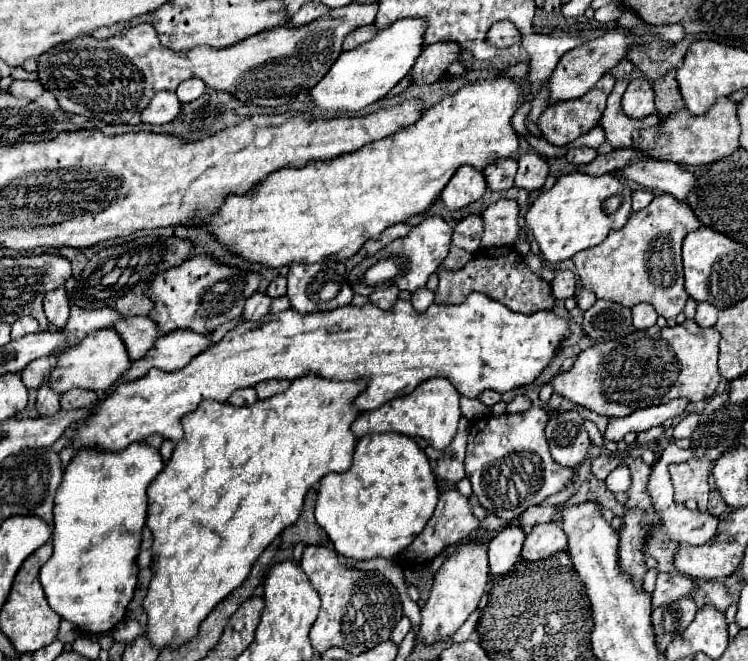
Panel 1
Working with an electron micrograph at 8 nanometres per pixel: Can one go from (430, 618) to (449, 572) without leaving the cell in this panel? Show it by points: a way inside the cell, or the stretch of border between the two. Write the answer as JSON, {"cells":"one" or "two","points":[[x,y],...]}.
{"cells":"one","points":[[448,598]]}

